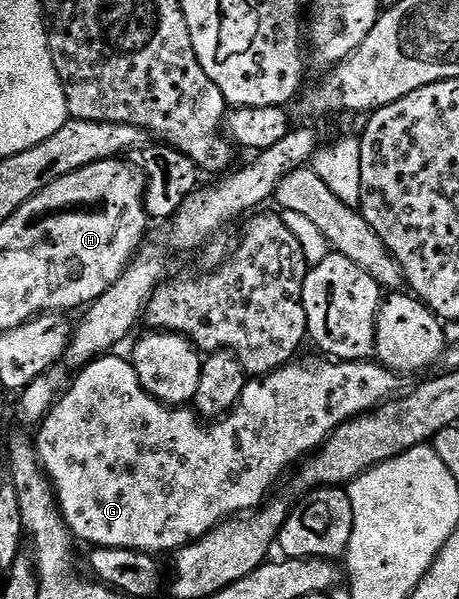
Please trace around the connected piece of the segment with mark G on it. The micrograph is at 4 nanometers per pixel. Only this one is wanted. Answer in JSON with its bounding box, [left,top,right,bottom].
[34,354,401,554]

